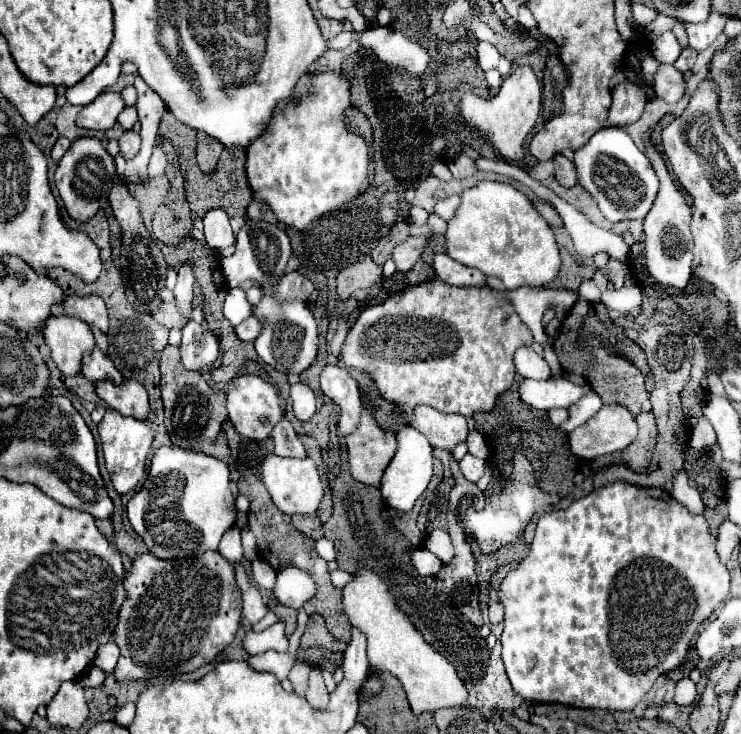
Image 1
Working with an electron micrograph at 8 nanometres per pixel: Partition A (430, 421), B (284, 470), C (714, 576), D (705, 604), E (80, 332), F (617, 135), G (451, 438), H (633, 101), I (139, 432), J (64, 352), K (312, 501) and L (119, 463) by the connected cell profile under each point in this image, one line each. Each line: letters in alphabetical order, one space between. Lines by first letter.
A G
B K
C D
E J
F
H
I L

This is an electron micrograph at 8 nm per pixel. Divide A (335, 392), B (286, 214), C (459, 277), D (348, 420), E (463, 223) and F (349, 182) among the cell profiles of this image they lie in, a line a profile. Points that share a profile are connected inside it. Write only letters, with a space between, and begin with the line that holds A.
A D
B F
C
E

